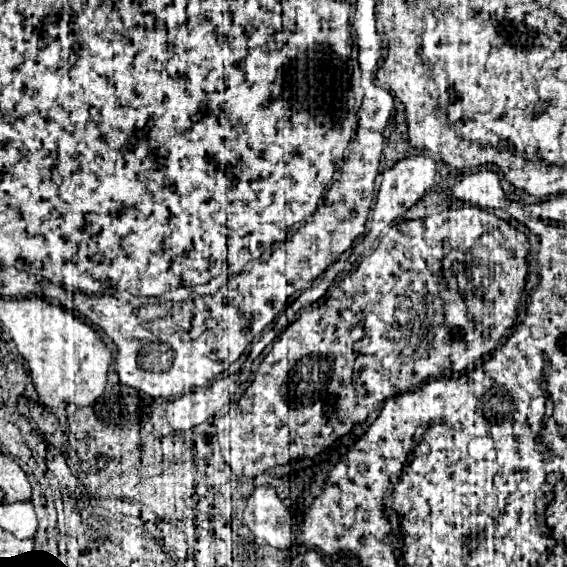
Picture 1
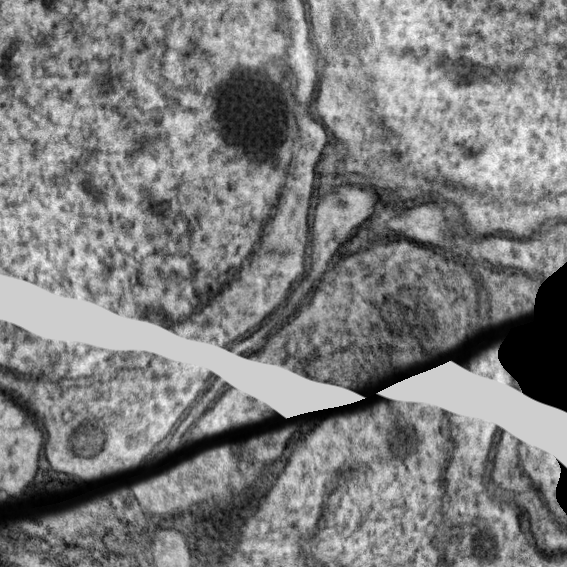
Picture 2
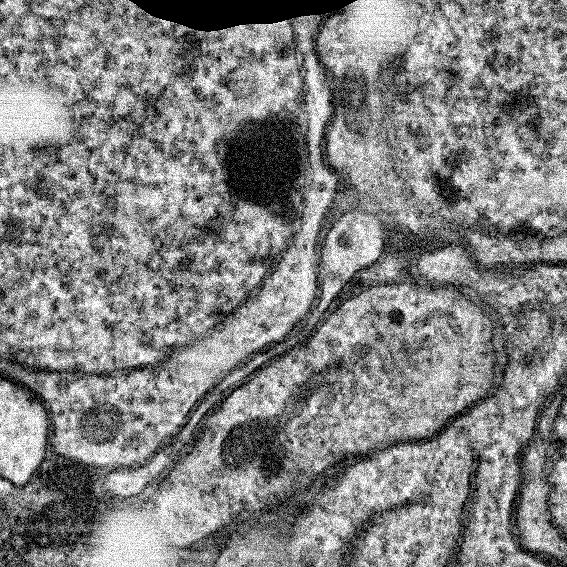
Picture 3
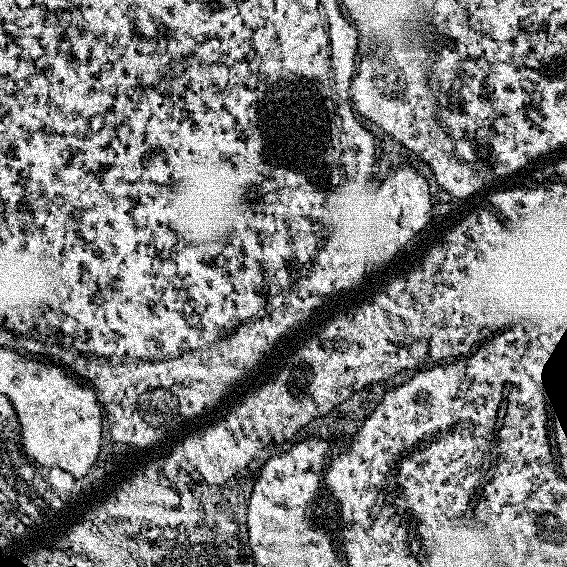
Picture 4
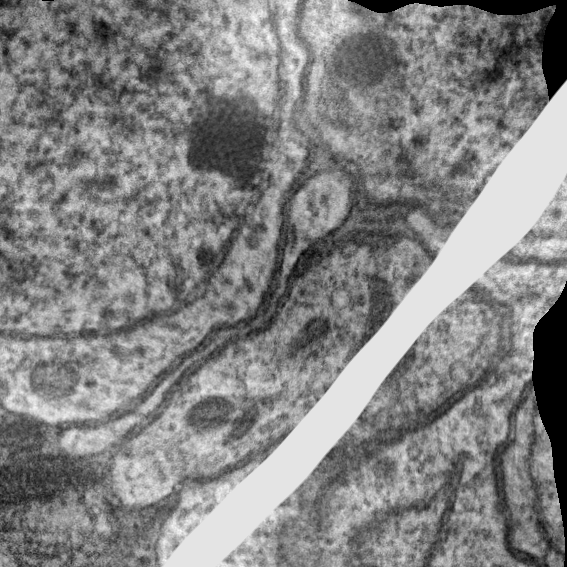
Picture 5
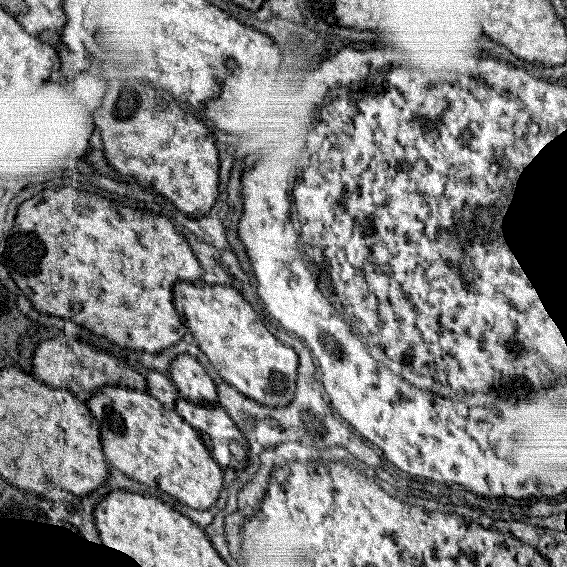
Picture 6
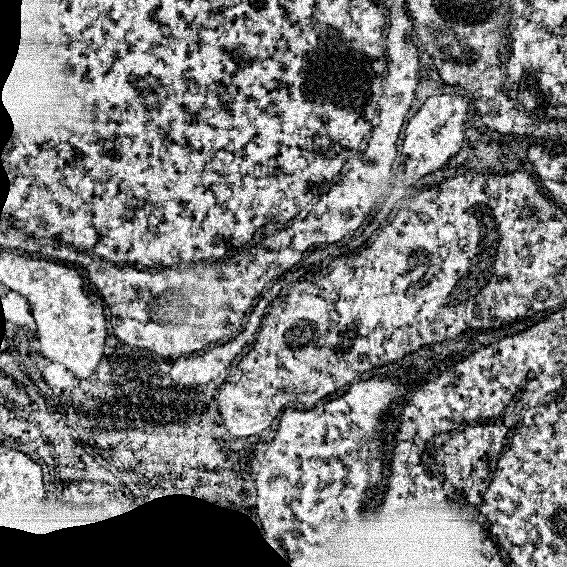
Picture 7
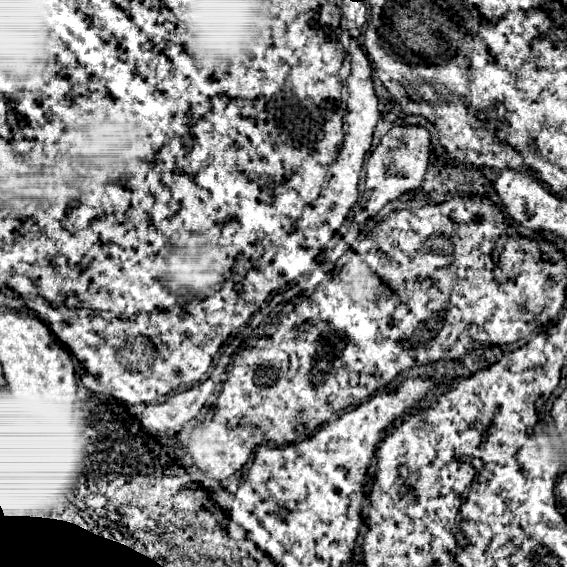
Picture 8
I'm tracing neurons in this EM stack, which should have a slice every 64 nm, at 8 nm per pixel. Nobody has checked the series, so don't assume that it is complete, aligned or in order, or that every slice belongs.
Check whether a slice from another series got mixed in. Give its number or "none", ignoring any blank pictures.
6

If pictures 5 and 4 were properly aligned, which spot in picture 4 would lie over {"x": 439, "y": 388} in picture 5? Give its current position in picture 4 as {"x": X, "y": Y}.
{"x": 483, "y": 319}

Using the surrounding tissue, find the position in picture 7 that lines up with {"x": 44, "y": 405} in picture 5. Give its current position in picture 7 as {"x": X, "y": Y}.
{"x": 156, "y": 337}

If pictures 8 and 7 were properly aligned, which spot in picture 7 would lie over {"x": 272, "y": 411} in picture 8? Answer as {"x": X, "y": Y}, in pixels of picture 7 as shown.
{"x": 303, "y": 368}

